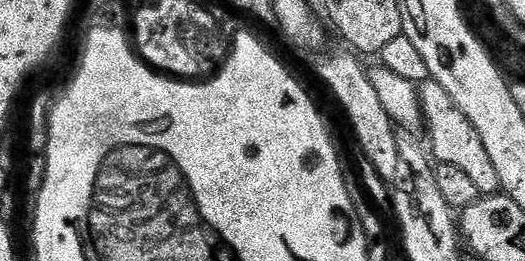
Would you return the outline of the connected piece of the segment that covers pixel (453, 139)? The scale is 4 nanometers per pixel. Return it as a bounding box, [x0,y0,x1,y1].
[418,78,500,196]

